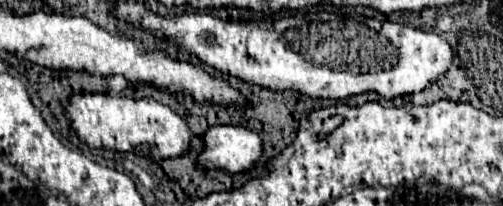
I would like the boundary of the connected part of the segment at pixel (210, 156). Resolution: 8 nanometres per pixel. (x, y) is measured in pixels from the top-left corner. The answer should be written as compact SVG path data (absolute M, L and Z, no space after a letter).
M210 126L204 132L204 148L196 158L196 166L198 166L198 170L220 168L230 174L248 170L260 156L260 144L262 144L260 136L242 126Z

